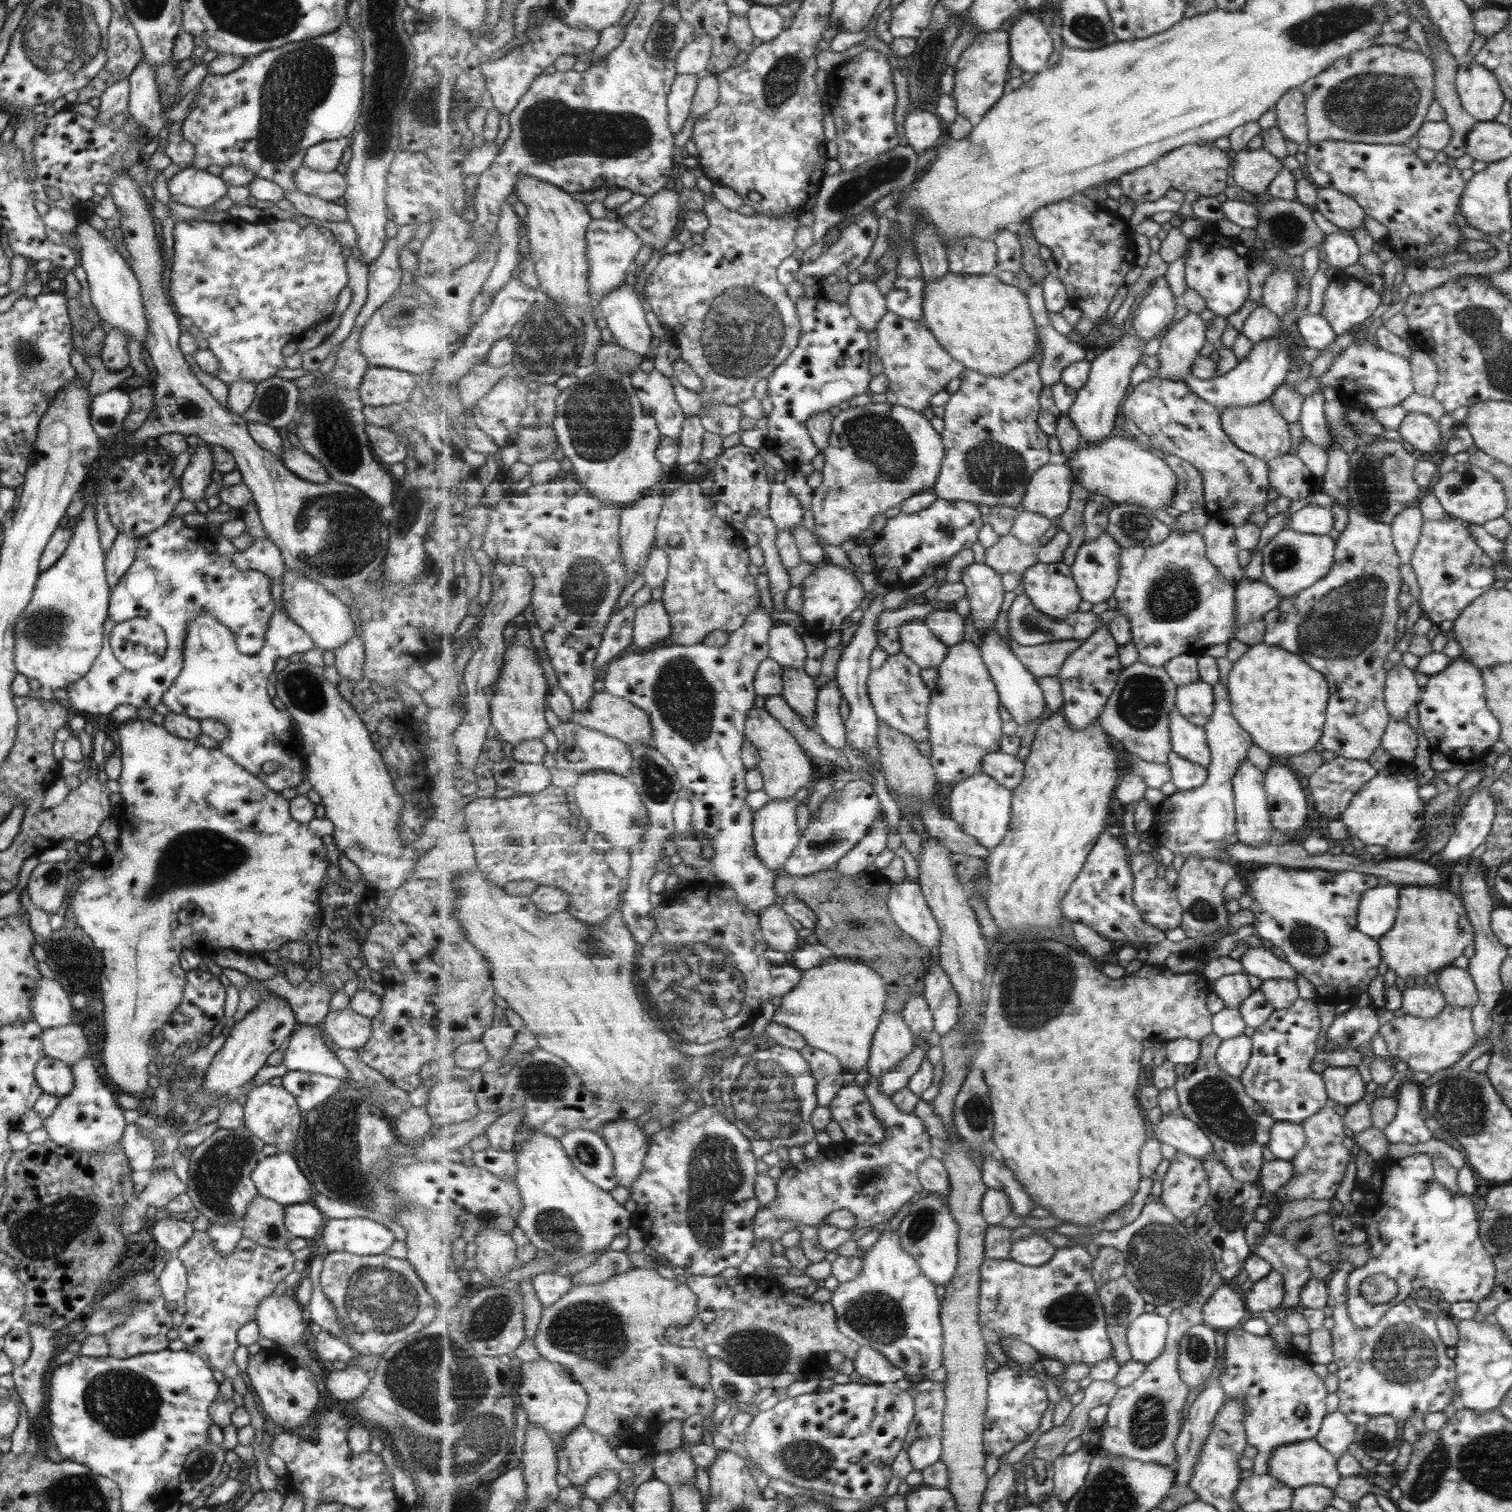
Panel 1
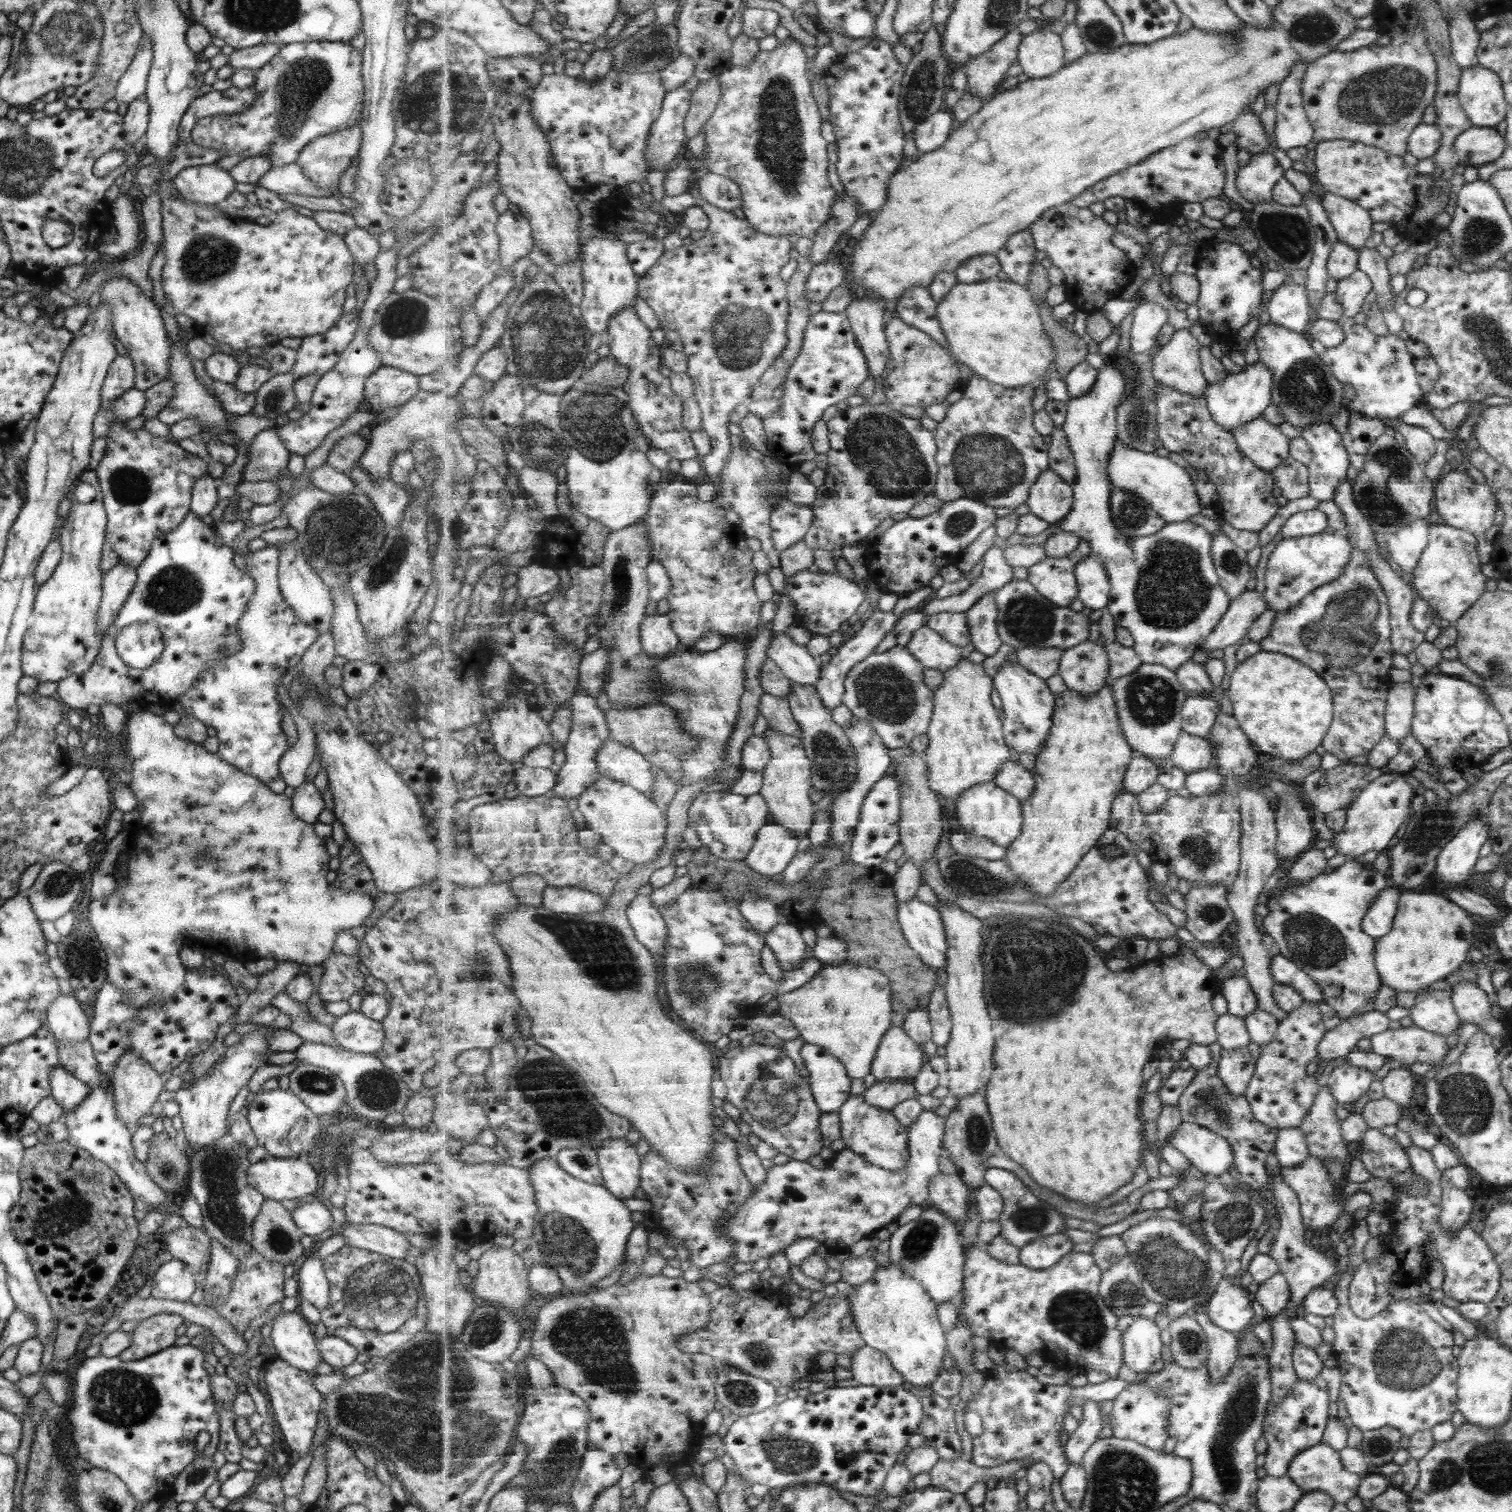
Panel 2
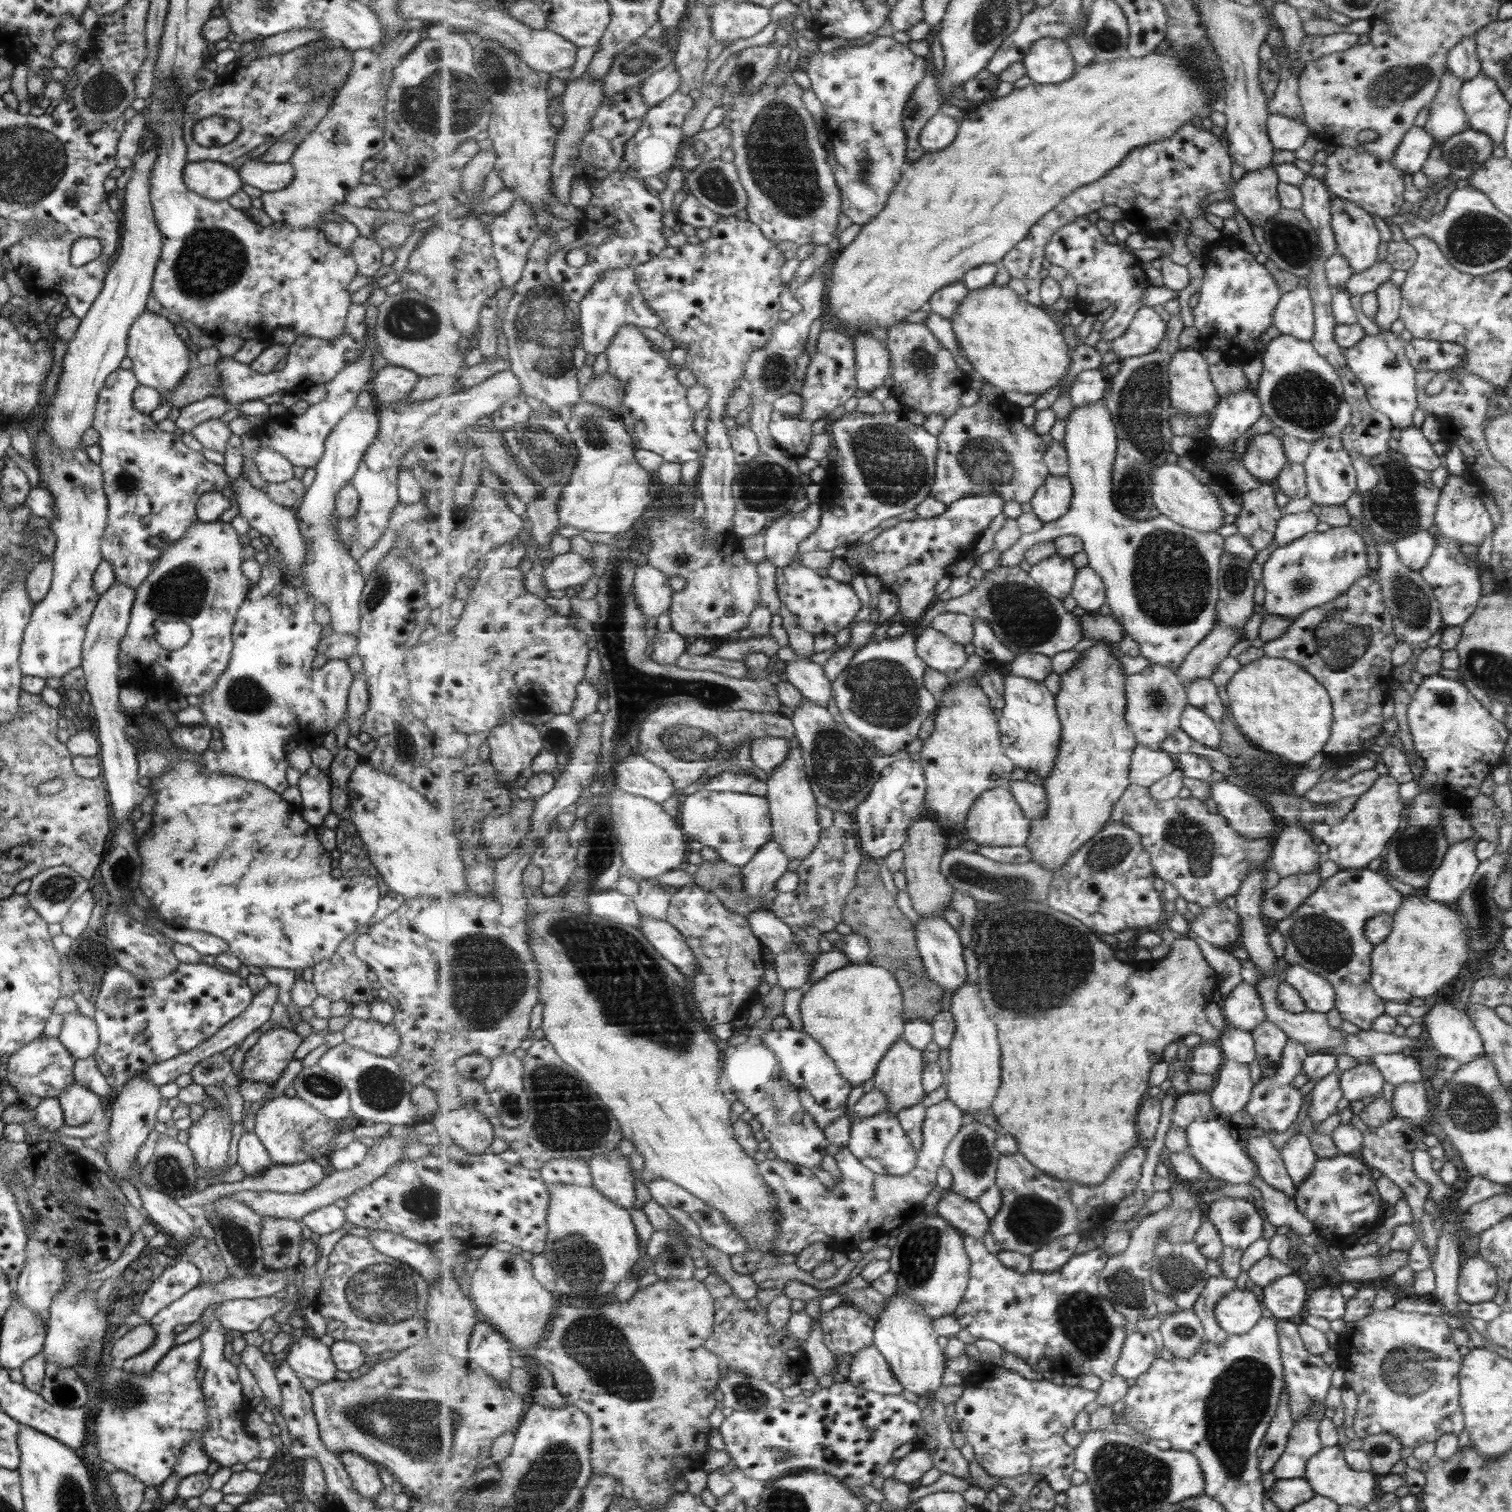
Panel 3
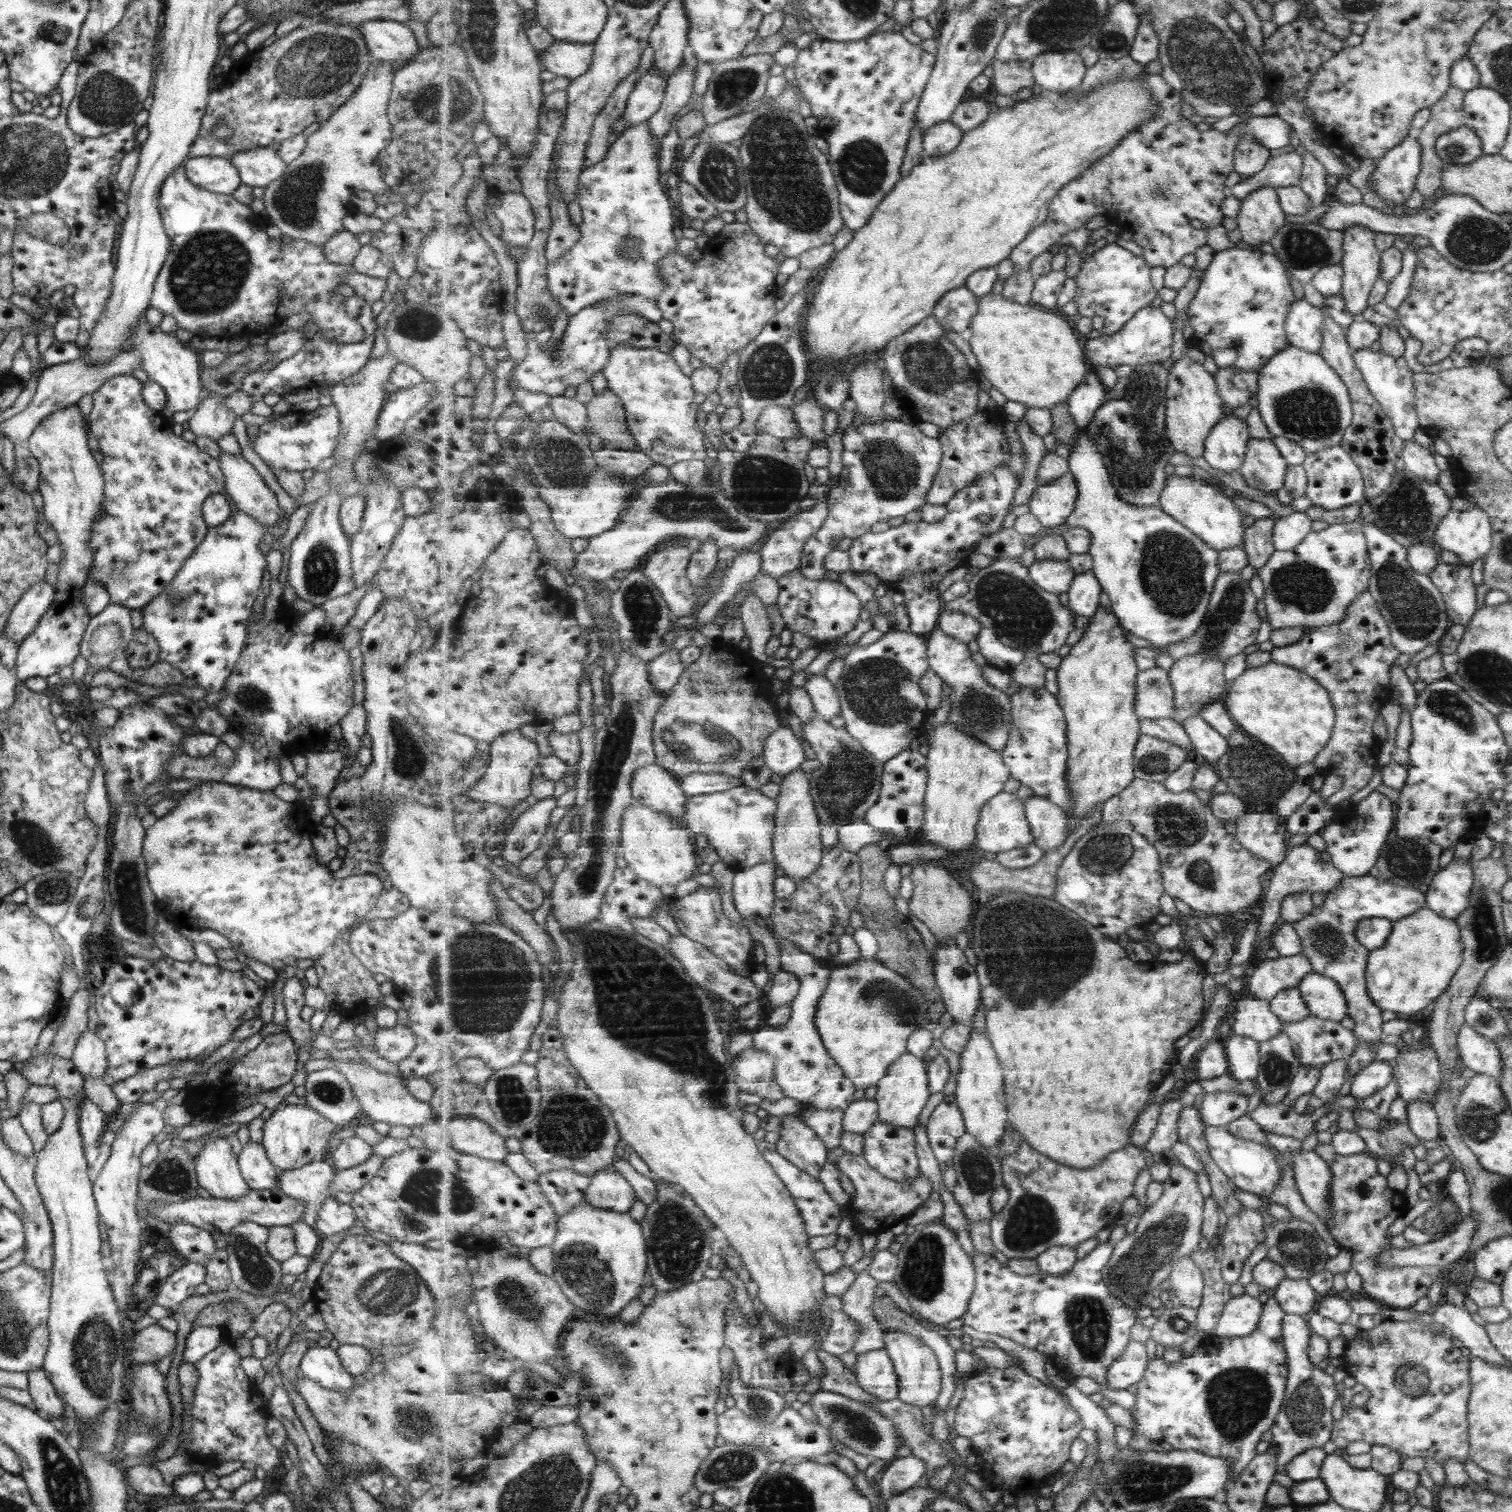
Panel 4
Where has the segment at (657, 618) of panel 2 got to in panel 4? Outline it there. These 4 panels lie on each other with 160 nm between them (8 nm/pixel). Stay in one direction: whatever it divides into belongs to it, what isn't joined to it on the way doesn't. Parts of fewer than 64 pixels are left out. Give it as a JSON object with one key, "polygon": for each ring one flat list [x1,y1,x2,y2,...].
{"polygon":[[669,650,648,664,647,672,650,672,653,686,667,698,673,687,679,682,684,670,685,665,681,662,680,652]]}

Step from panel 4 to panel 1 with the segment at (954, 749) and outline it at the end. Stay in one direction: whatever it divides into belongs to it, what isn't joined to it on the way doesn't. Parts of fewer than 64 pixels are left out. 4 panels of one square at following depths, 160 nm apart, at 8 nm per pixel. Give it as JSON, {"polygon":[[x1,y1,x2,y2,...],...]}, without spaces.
{"polygon":[[971,641,951,646,945,662,937,669,939,682,929,708,928,726,932,744,933,763,940,783,964,781,972,774,982,772,982,758,999,750,1003,738,1003,720,999,714,1002,700,982,656,982,650]]}

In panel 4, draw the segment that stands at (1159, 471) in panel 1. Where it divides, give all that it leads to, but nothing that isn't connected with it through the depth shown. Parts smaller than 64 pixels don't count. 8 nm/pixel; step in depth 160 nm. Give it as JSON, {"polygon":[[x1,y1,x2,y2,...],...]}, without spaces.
{"polygon":[[1172,474,1166,480,1158,505,1219,552,1227,547,1242,546,1244,528,1241,528,1241,514,1231,502,1231,497,1203,480]]}

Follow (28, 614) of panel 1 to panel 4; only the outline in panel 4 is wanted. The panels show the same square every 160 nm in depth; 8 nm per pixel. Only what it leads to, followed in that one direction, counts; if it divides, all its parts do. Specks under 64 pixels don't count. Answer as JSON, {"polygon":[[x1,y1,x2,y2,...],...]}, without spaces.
{"polygon":[[76,404,57,410,53,414,42,418,42,421,33,429,27,440,30,453,36,458,39,465,38,483,36,489,41,495,43,505,40,518,55,530,57,542,62,550,57,576,54,586,53,602,37,620,33,632,20,640,15,658,16,677,23,681,29,677,47,677,57,674,66,666,71,667,75,657,79,655,80,642,89,623,89,616,85,612,85,605,81,602,81,587,88,580,88,570,92,567,92,552,88,547,93,521,99,516,101,501,103,500,104,478,91,455,86,437,87,425,84,424]]}

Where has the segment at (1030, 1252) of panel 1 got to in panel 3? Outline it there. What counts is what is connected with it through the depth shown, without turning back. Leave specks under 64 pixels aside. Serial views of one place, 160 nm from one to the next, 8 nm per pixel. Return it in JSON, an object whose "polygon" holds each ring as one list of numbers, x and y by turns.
{"polygon":[[1068,1234,1055,1238,1053,1243,1044,1244,1043,1248,1030,1256,1032,1270,1046,1273,1060,1271,1076,1255,1082,1240,1083,1236,1080,1234]]}

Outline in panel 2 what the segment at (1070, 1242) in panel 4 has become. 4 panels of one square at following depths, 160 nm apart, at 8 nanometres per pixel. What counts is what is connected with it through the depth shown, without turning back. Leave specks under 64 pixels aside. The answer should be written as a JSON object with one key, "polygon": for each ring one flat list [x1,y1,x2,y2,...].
{"polygon":[[990,1168,985,1173,986,1184,995,1187,1003,1196,1004,1210,999,1222,1002,1226,1003,1235,1012,1245,1023,1248,1027,1243,1033,1242,1036,1238,1050,1237,1052,1234,1060,1233,1067,1228,1065,1218,1067,1215,1057,1211,1053,1205,1039,1199,1037,1194,1022,1181,1016,1174,1003,1168]]}

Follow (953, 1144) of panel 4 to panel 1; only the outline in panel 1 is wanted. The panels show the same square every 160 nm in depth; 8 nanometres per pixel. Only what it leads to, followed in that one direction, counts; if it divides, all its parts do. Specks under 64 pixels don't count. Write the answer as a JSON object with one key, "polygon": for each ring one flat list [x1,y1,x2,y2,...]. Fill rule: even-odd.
{"polygon":[[871,1075,864,1090,873,1105,873,1111,877,1118,882,1122,886,1122,887,1140,883,1140,877,1146,869,1146,869,1144,853,1144,844,1140,839,1145,829,1145,818,1153,815,1158,805,1158,799,1162,789,1162,787,1167,783,1169,782,1175,777,1180,778,1194,777,1199,771,1205,760,1205,757,1217,754,1220,754,1233,758,1241,768,1240,775,1242,779,1240,790,1230,795,1230,797,1224,807,1224,809,1226,817,1226,818,1242,826,1252,835,1251,837,1246,845,1244,850,1240,850,1234,861,1228,869,1228,876,1224,887,1224,904,1204,907,1204,913,1196,917,1194,925,1194,922,1182,918,1177,918,1168,926,1158,931,1157,931,1134,925,1127,925,1122,915,1114,907,1114,899,1110,895,1106,892,1098,885,1096,879,1088,879,1076],[835,1210,850,1211,855,1219,856,1225,850,1229,838,1228,837,1226,825,1224,824,1218]]}

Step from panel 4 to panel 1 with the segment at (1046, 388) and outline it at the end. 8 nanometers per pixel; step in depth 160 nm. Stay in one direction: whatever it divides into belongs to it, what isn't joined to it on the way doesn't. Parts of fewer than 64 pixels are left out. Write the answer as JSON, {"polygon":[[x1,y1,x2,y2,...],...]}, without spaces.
{"polygon":[[949,271,945,276,926,280,924,322,948,351,967,369,986,375,1006,375,1034,357,1041,338,1027,295,1016,283,1005,284,994,274,964,275]]}

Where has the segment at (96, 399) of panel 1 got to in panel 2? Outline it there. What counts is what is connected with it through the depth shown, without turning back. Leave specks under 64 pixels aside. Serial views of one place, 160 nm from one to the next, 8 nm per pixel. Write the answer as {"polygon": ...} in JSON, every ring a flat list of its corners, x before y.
{"polygon":[[129,388,123,395,114,398,106,407,99,407,92,422,92,435,94,438,105,437,109,432,110,422,124,422,139,415,145,397,141,390]]}

